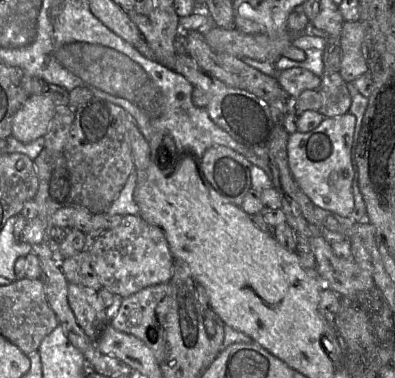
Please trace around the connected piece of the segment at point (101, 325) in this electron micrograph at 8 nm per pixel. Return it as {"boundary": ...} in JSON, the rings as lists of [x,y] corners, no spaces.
{"boundary":[[[68,283],[68,303],[79,326],[96,342],[105,327],[110,324],[106,314],[107,308],[104,307],[97,292]]]}

